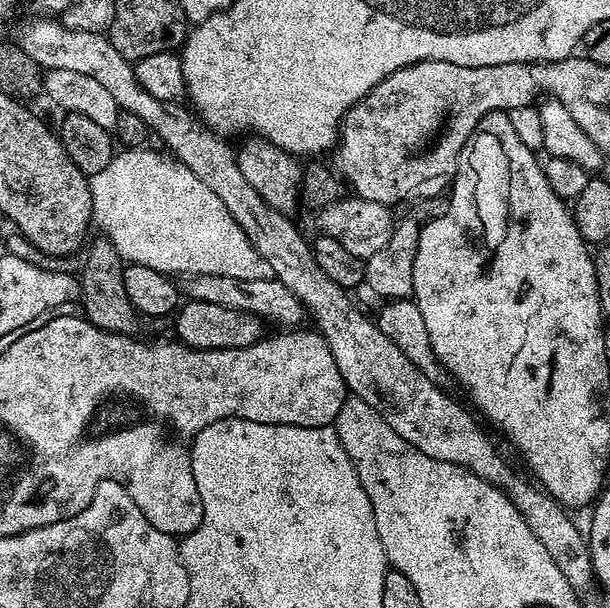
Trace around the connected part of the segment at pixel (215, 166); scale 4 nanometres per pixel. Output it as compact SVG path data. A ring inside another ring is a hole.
M40 16L37 19L37 22L30 23L25 28L24 35L18 38L18 45L25 50L27 56L32 56L45 71L70 68L70 72L82 72L86 76L94 76L94 80L98 80L98 84L102 84L106 87L106 92L110 92L110 96L114 96L121 111L134 116L142 116L149 131L155 137L157 134L173 150L168 149L174 158L185 165L190 172L194 172L194 175L198 176L202 183L208 184L215 195L221 197L222 202L229 209L230 215L240 225L242 232L248 235L248 239L252 241L252 246L262 256L262 260L266 260L270 264L274 277L282 284L286 284L286 288L290 288L290 292L294 292L294 296L298 296L298 300L304 305L307 315L316 321L314 323L315 329L326 340L326 344L334 356L334 364L338 364L338 372L342 376L345 387L355 397L366 400L366 404L370 404L370 408L374 408L380 413L382 420L386 420L386 424L390 424L390 428L394 432L398 432L398 436L402 436L402 440L414 444L414 448L426 452L426 456L472 470L474 476L478 476L504 491L510 501L518 508L518 512L524 517L530 530L534 532L534 536L538 536L538 540L542 540L542 546L546 548L546 552L550 552L554 564L558 564L558 568L562 568L566 580L570 580L572 587L577 592L584 592L584 590L594 586L592 557L588 551L588 540L582 530L579 530L572 523L572 518L568 515L571 513L561 506L551 494L537 488L531 481L528 483L526 479L519 478L508 467L507 460L496 451L495 444L492 443L487 432L476 423L475 418L447 394L449 391L445 387L431 382L407 358L402 352L402 348L398 348L398 344L394 344L394 340L390 340L390 336L381 332L379 325L373 319L371 322L348 299L351 297L345 290L338 284L334 284L334 280L330 280L322 272L322 268L318 268L309 239L306 240L300 235L299 228L291 222L293 219L287 214L270 208L270 204L266 204L266 200L262 200L262 196L258 196L258 192L254 192L254 188L250 188L246 176L242 176L242 168L236 162L233 147L228 147L224 143L227 141L221 135L209 130L187 105L180 102L163 102L158 100L158 96L150 96L150 92L146 92L146 88L142 88L138 84L133 63L122 57L121 53L114 48L107 33L68 30L60 20L53 20L48 16Z

